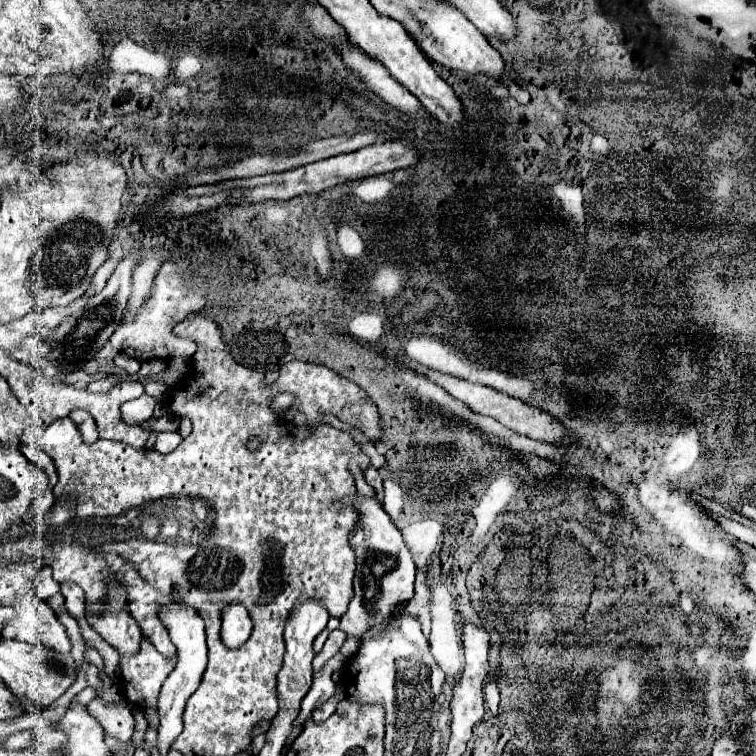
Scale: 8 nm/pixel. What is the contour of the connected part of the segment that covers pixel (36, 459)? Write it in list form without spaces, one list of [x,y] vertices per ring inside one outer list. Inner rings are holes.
[[[20,444],[20,452],[22,452],[24,456],[28,456],[40,470],[44,470],[44,472],[50,476],[50,486],[56,484],[56,466],[54,466],[54,462],[52,462],[52,458],[50,458],[48,454],[44,454],[42,450],[32,448],[32,446],[28,446],[28,444]]]

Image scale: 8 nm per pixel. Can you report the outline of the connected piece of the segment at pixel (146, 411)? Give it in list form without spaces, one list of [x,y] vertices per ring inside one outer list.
[[[144,394],[132,402],[126,402],[120,406],[120,412],[122,412],[122,418],[124,422],[128,424],[140,424],[148,418],[152,418],[152,410],[154,410],[154,404],[156,404],[156,398]]]

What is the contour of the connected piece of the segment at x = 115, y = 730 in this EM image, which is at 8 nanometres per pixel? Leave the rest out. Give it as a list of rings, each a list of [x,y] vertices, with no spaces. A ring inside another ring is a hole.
[[[94,698],[88,704],[88,710],[104,726],[106,734],[112,734],[120,742],[128,742],[134,730],[134,716],[126,702],[122,704],[104,704],[104,700]]]

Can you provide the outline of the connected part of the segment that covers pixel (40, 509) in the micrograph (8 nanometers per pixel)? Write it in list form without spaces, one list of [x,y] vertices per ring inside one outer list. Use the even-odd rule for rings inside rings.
[[[48,490],[40,500],[36,500],[34,502],[34,506],[32,506],[32,514],[34,516],[46,516],[46,514],[50,514],[50,510],[56,506],[56,496],[54,496],[54,492],[52,490]]]

